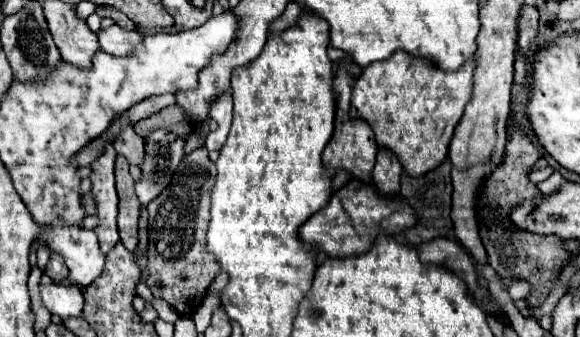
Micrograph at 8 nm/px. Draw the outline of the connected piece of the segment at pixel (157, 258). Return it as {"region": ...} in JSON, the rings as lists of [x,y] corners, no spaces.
{"region":[[[200,147],[184,157],[180,163],[180,169],[176,169],[176,177],[172,177],[172,183],[160,197],[156,197],[146,209],[148,209],[148,277],[146,285],[152,291],[156,299],[164,299],[180,317],[188,317],[196,311],[196,307],[202,303],[206,289],[210,281],[220,273],[220,267],[208,253],[204,253],[206,245],[206,229],[208,229],[208,217],[210,217],[210,191],[214,185],[216,167],[208,159],[208,149]]]}

